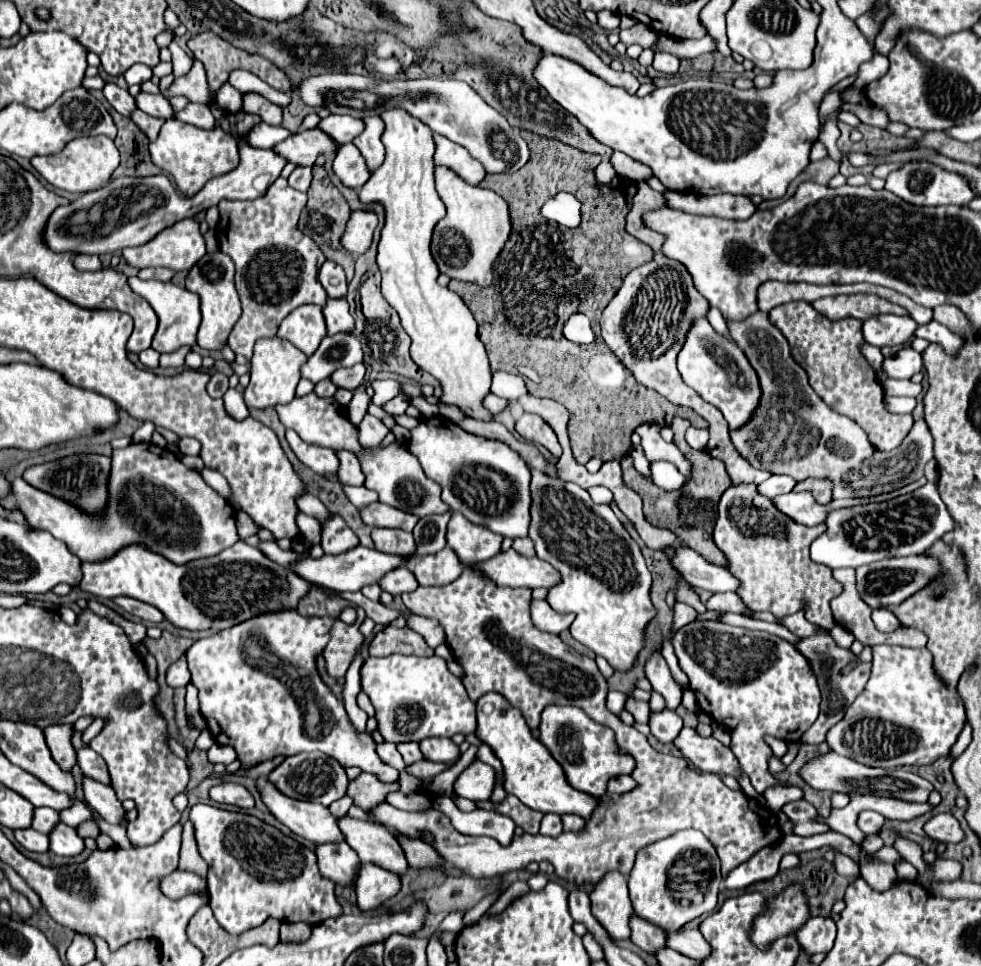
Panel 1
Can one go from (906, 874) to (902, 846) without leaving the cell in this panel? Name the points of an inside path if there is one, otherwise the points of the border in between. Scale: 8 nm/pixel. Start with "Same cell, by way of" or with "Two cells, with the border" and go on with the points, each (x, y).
Two cells, with the border (901, 858), (904, 858), (906, 861), (911, 862), (911, 864), (913, 864), (913, 866), (915, 866), (915, 868), (918, 870), (918, 873)

